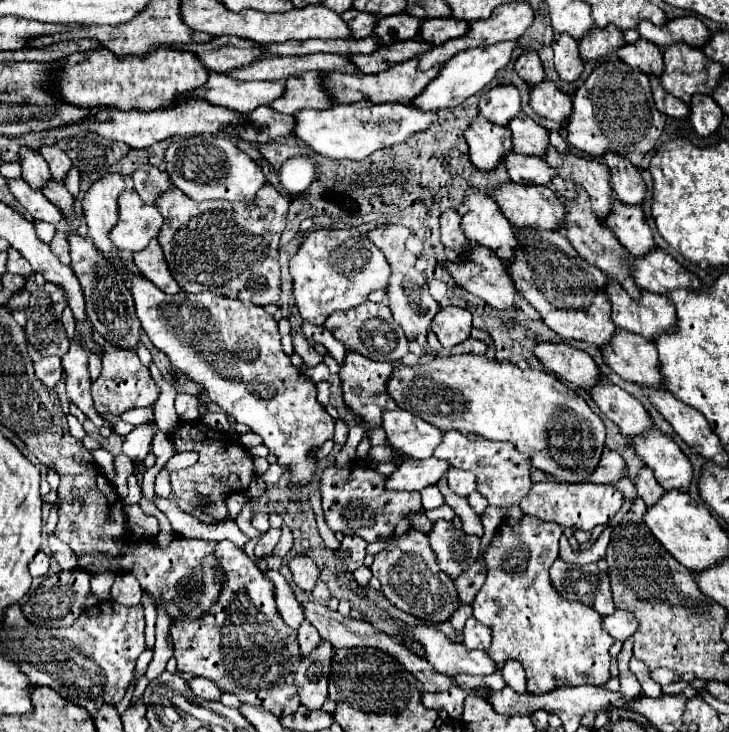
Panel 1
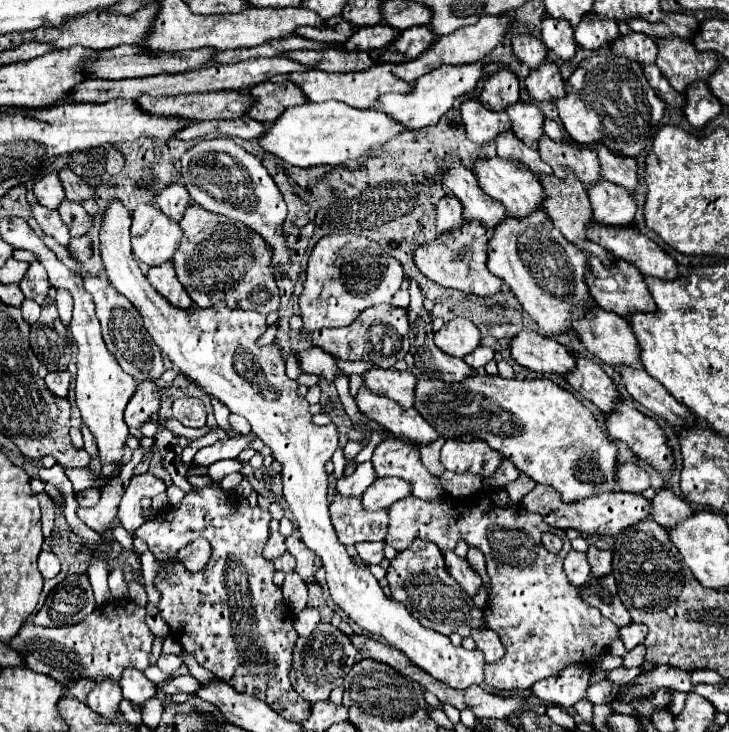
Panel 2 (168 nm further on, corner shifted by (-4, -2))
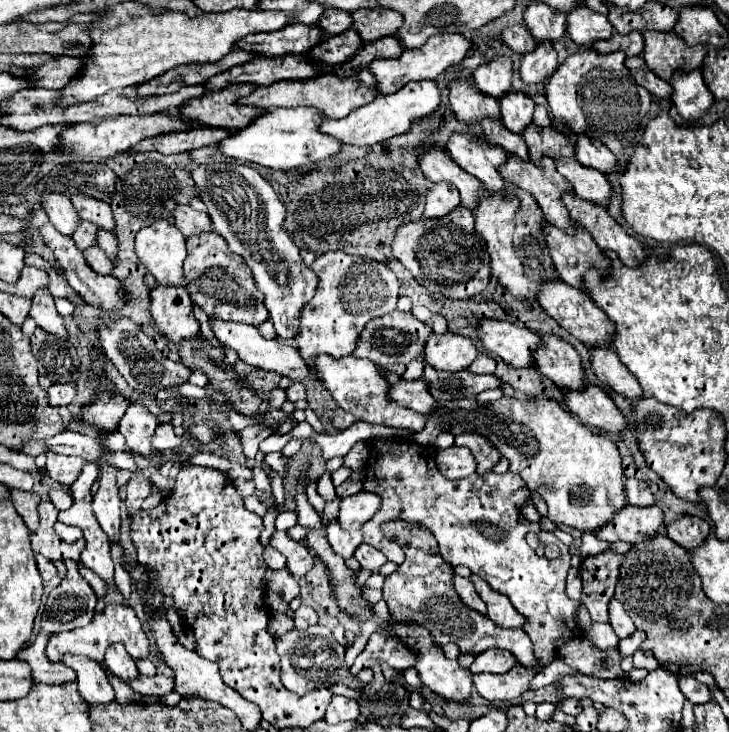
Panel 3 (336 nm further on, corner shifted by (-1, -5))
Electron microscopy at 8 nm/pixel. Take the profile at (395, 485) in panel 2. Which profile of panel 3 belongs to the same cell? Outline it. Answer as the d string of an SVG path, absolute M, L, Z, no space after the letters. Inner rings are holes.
M358 492L340 500L338 522L342 530L360 530L380 508L380 498L372 492Z

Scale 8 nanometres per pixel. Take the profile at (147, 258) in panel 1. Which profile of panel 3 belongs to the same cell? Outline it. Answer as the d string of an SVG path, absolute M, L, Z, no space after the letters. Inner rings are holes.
M156 286L150 292L154 328L170 344L200 336L200 322L192 314L192 300L186 290L174 286Z

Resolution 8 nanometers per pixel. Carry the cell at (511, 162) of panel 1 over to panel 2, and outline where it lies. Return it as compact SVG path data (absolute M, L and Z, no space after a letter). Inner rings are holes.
M507 131L507 133L503 133L501 137L497 137L495 145L497 145L497 155L503 157L503 159L519 161L519 163L523 163L525 167L529 167L533 173L545 173L545 175L551 175L551 173L553 173L551 167L541 161L537 149L531 149L531 147L523 145L523 143L513 135L513 131Z

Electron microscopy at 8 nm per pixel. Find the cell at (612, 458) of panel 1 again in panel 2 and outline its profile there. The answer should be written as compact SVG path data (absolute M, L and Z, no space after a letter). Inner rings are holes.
M635 463L617 465L617 489L627 493L641 493L649 487L649 473Z

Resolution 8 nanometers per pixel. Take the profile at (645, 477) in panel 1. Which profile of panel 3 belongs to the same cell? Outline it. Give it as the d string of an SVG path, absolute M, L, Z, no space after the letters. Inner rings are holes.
M682 516L680 520L666 526L666 534L682 548L692 550L692 548L698 548L712 534L712 528L708 522L696 516Z

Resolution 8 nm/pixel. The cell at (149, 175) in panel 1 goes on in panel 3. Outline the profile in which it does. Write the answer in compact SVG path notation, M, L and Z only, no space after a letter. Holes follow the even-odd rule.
M178 206L170 218L170 222L174 222L182 234L186 238L194 236L194 234L202 234L202 232L208 232L212 230L212 222L210 222L210 216L204 214L204 212L198 212L190 206Z

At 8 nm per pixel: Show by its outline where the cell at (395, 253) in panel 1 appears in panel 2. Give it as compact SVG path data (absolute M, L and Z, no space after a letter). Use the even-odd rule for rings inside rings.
M411 281L411 287L409 287L409 293L411 293L411 303L407 307L409 311L409 339L411 339L411 353L415 355L415 367L421 371L423 377L427 379L441 379L441 381L463 381L465 377L473 375L475 371L463 361L463 359L455 359L455 357L449 357L447 353L441 353L441 349L437 349L437 345L433 343L433 325L431 325L431 315L429 311L425 309L423 305L423 293L417 285L417 281Z

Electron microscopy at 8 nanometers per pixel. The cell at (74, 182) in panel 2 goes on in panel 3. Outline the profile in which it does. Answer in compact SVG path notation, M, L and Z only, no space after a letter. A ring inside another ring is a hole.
M76 194L70 198L76 212L80 214L82 220L90 220L94 222L98 228L104 228L108 232L114 230L114 216L112 216L112 208L106 202L100 200L92 200L90 196L84 194Z

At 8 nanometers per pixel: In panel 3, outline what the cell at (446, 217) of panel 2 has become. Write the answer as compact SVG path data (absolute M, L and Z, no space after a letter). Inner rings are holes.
M434 182L428 184L426 206L424 206L426 218L446 216L448 212L452 212L458 206L460 206L460 196L452 184L434 184Z

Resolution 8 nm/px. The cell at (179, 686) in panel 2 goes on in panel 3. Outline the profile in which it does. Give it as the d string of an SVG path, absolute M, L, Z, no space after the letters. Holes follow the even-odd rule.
M154 674L154 676L138 676L138 680L130 680L128 686L142 694L142 696L164 696L174 690L174 680L166 674Z

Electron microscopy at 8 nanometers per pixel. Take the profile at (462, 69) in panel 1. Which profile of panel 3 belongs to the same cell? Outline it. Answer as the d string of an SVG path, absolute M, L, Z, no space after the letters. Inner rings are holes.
M432 80L410 82L410 84L404 84L394 94L376 96L370 104L350 112L342 120L324 120L320 126L320 132L334 136L338 142L348 144L348 146L374 146L378 142L392 138L392 136L408 132L410 124L416 118L424 118L424 116L432 114L438 108L438 104L440 104L440 90Z

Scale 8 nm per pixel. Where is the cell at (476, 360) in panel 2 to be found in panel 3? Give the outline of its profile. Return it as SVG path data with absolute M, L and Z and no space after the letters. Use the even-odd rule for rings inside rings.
M480 354L472 364L470 364L470 372L474 374L494 374L494 368L496 368L496 360L488 354Z

